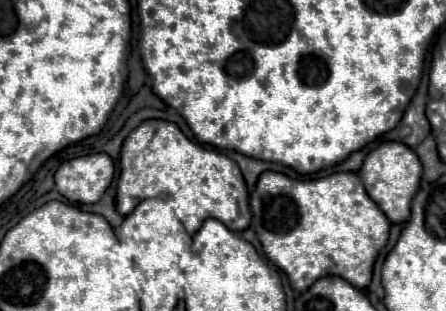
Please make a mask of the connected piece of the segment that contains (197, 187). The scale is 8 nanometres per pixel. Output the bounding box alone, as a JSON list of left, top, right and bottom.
[116,120,250,239]

